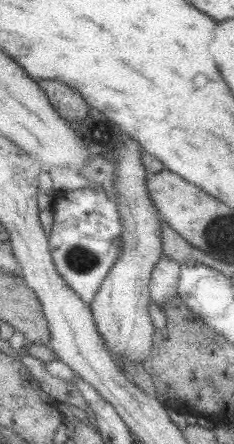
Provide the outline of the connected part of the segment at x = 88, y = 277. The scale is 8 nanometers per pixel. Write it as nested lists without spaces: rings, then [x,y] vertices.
[[[79,188],[59,191],[52,205],[53,222],[48,238],[51,261],[65,284],[90,306],[101,281],[117,261],[117,252],[122,247],[122,224],[116,204],[101,190]]]

